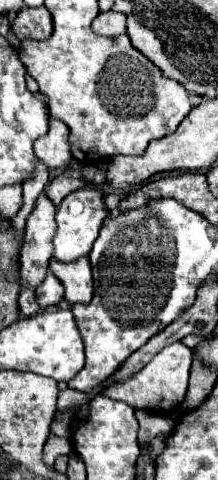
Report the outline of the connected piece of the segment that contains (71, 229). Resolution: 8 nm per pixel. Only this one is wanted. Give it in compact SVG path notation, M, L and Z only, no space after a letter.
M79 189L69 193L61 205L57 207L57 233L53 237L53 259L57 261L75 261L79 257L89 255L91 245L95 243L95 237L99 237L99 229L103 225L103 219L109 215L109 209L105 207L103 195L95 189Z

